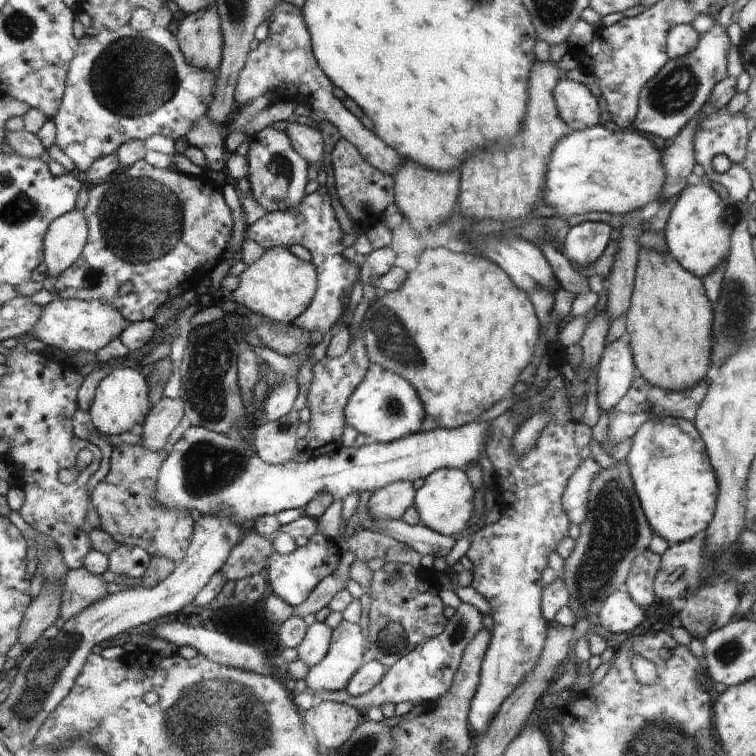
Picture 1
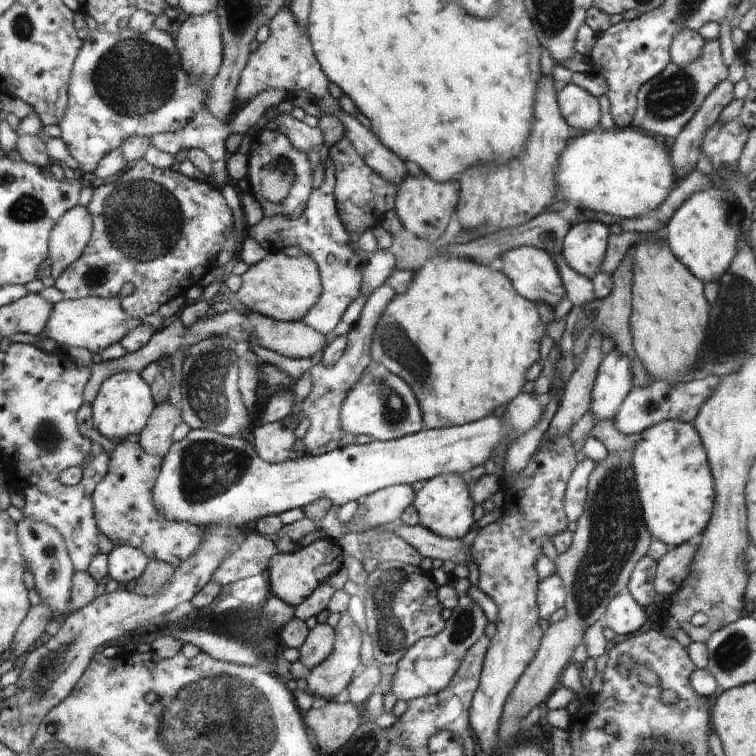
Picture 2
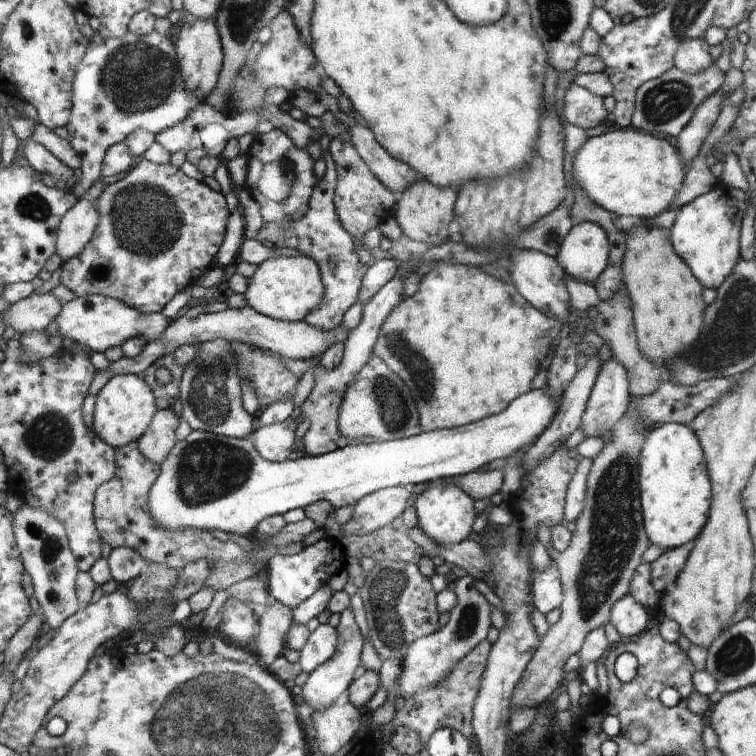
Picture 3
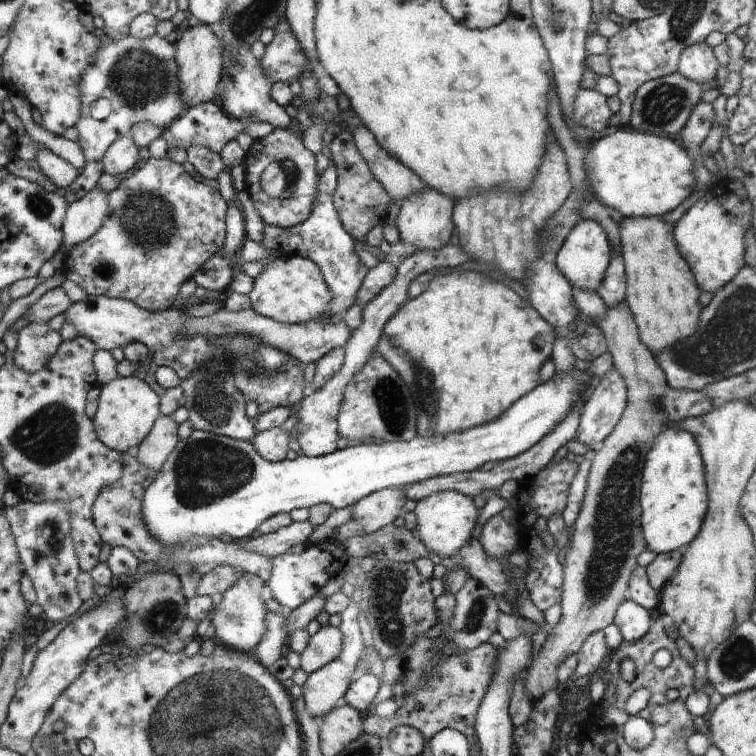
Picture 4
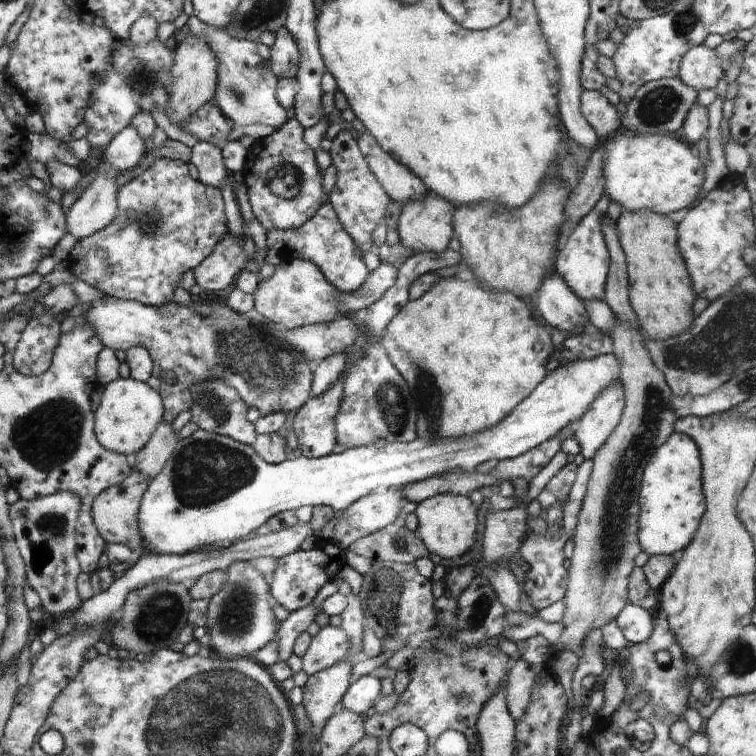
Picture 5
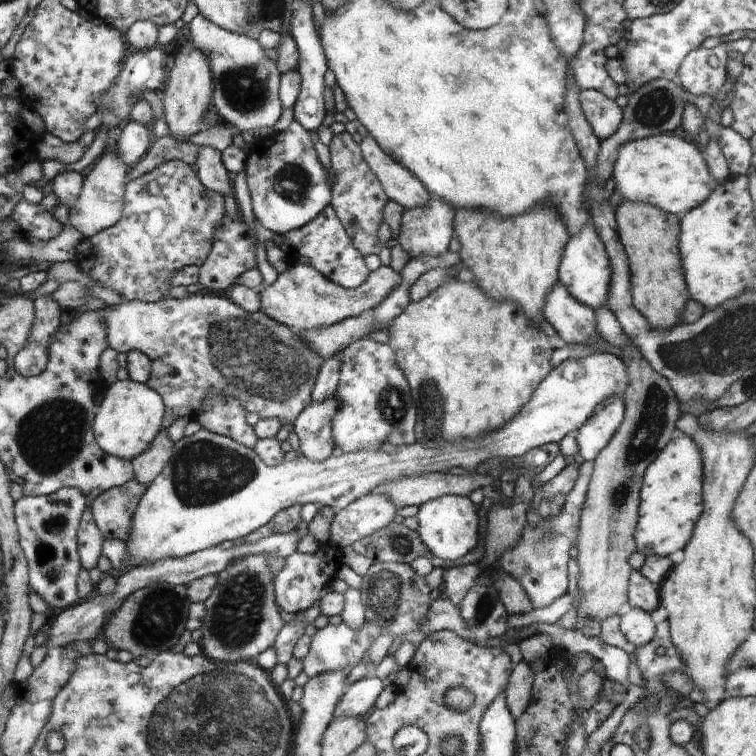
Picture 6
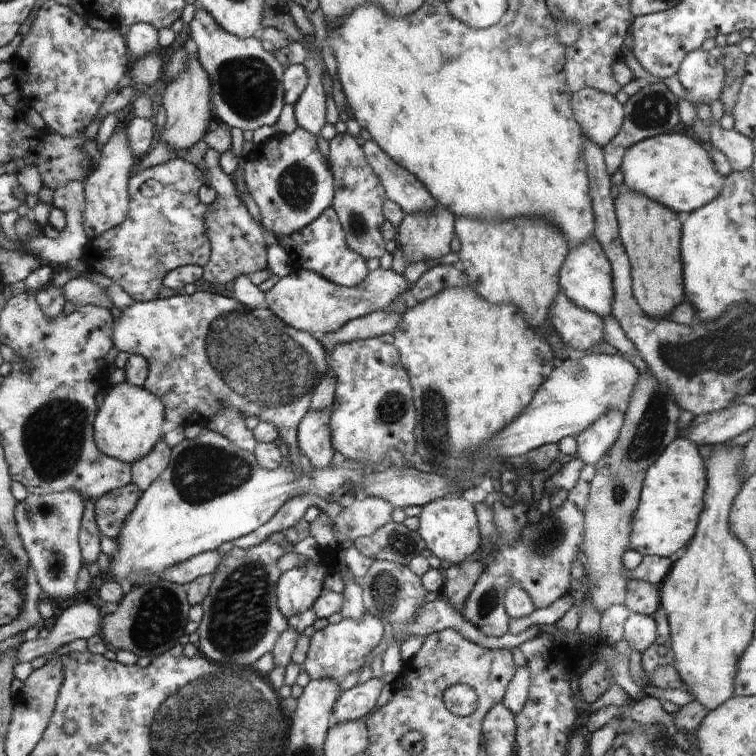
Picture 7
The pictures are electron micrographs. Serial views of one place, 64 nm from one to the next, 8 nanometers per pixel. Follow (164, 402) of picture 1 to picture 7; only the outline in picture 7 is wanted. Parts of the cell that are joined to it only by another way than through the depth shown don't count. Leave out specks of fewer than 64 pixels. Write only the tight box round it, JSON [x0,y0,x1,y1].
[131,438,171,492]

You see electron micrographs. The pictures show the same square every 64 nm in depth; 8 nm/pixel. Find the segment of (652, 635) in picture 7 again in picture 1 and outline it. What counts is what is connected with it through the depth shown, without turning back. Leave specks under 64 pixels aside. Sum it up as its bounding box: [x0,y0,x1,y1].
[598,590,644,632]

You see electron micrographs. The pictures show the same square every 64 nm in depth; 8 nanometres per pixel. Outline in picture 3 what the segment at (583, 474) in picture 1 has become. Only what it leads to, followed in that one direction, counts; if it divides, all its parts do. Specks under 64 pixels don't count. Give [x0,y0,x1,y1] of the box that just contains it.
[564,459,593,522]

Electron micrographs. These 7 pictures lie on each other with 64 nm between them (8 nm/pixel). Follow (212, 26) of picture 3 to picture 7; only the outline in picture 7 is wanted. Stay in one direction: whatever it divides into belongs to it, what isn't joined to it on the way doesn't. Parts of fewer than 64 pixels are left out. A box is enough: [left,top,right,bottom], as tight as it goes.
[157,39,211,150]

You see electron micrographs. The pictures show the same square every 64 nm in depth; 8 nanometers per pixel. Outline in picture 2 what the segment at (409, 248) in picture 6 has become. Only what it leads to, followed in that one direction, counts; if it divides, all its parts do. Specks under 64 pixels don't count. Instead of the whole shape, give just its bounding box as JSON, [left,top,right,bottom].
[394,169,461,242]

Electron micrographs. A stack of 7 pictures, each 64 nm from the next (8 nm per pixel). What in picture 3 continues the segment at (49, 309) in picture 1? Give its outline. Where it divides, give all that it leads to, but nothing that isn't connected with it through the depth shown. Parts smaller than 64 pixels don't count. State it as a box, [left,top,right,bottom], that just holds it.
[55,295,171,352]

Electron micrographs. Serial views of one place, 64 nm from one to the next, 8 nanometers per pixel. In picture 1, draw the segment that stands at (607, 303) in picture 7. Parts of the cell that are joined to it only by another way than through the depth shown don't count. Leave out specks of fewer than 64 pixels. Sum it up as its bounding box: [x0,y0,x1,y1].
[563,221,612,268]

